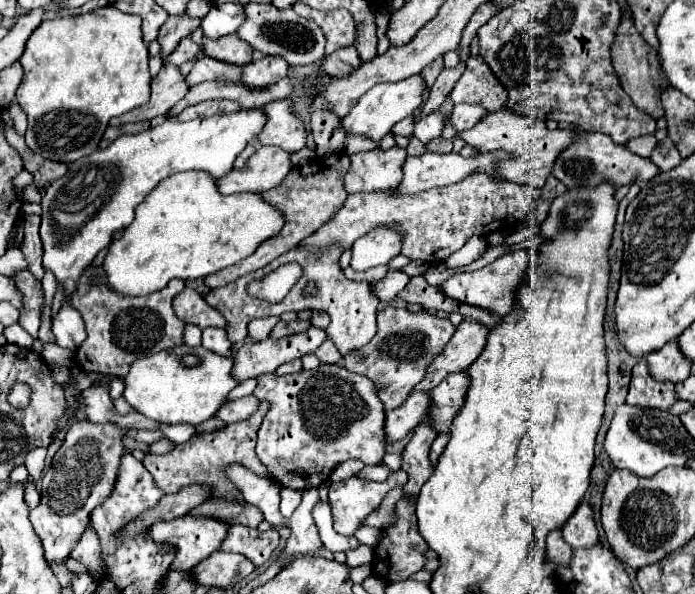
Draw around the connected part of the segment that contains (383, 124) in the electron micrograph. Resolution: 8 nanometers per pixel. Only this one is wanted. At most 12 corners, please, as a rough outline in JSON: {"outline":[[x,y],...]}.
{"outline":[[423,75],[375,85],[342,119],[379,141],[421,107]]}

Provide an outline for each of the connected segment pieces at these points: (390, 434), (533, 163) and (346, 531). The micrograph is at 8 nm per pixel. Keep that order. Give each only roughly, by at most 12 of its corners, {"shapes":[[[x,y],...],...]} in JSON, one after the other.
{"shapes":[[[413,391],[387,411],[387,441],[403,439],[429,415],[429,393]],[[507,109],[459,135],[481,153],[513,153],[501,177],[541,189],[577,129]],[[399,469],[384,482],[343,479],[329,487],[335,531],[353,535],[383,497],[403,487]]]}

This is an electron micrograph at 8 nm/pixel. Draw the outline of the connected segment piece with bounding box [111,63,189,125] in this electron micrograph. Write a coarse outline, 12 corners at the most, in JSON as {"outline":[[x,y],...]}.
{"outline":[[165,63],[151,83],[145,105],[113,117],[111,125],[167,115],[189,83],[179,67]]}

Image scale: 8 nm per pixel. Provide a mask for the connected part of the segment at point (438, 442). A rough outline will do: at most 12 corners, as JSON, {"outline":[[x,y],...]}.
{"outline":[[449,433],[433,441],[429,453],[431,467],[435,467],[439,455],[449,443]]}

